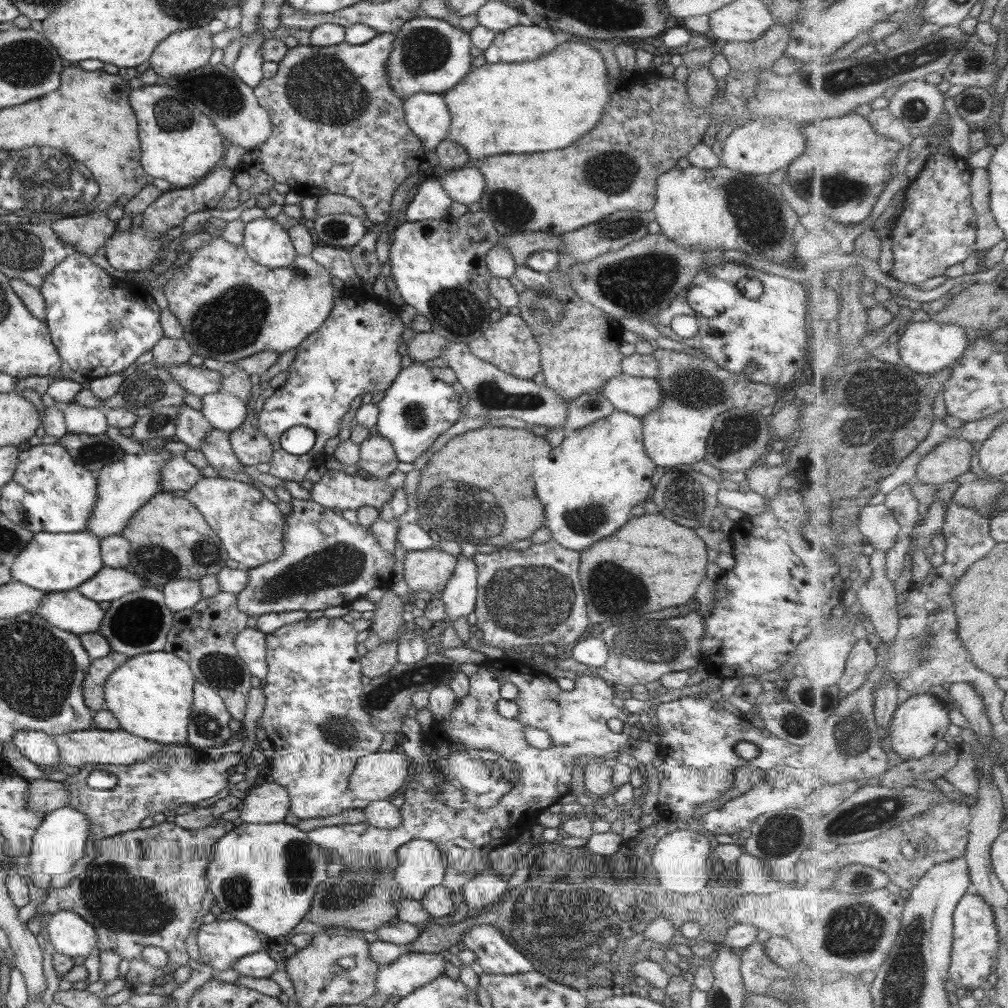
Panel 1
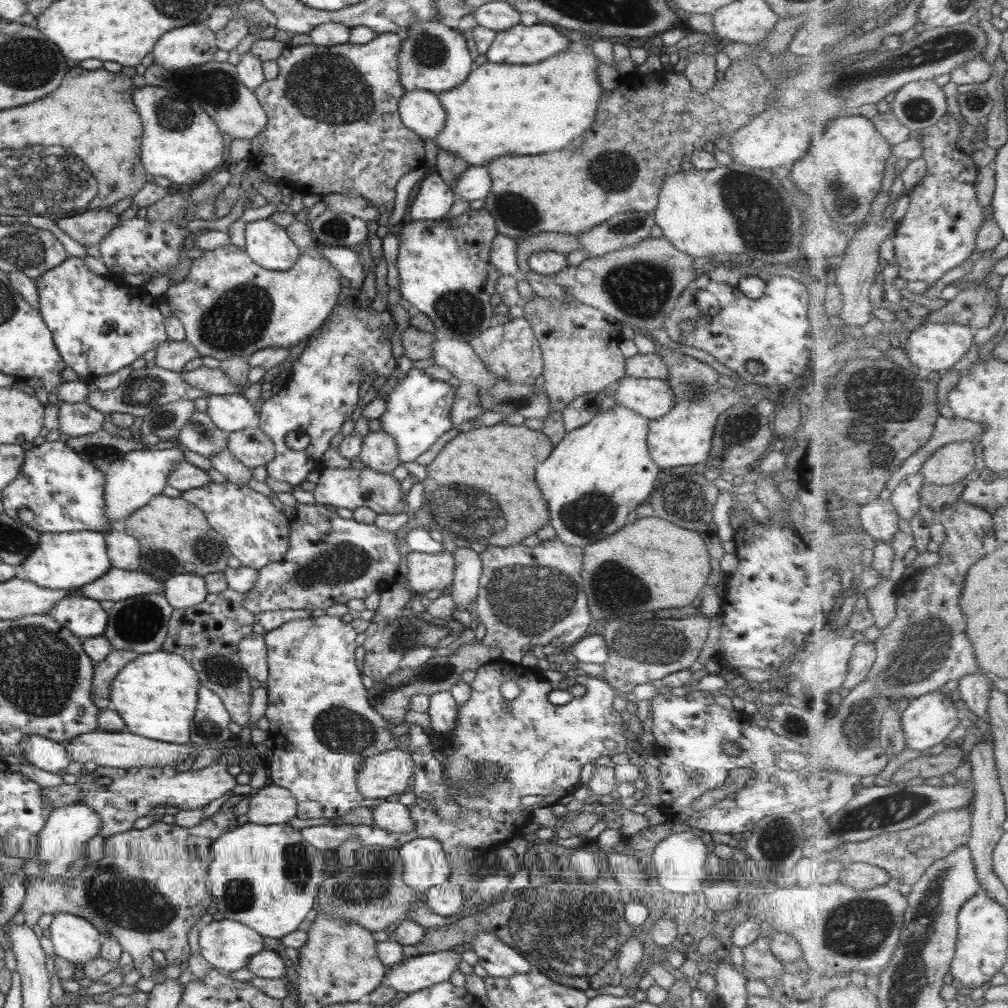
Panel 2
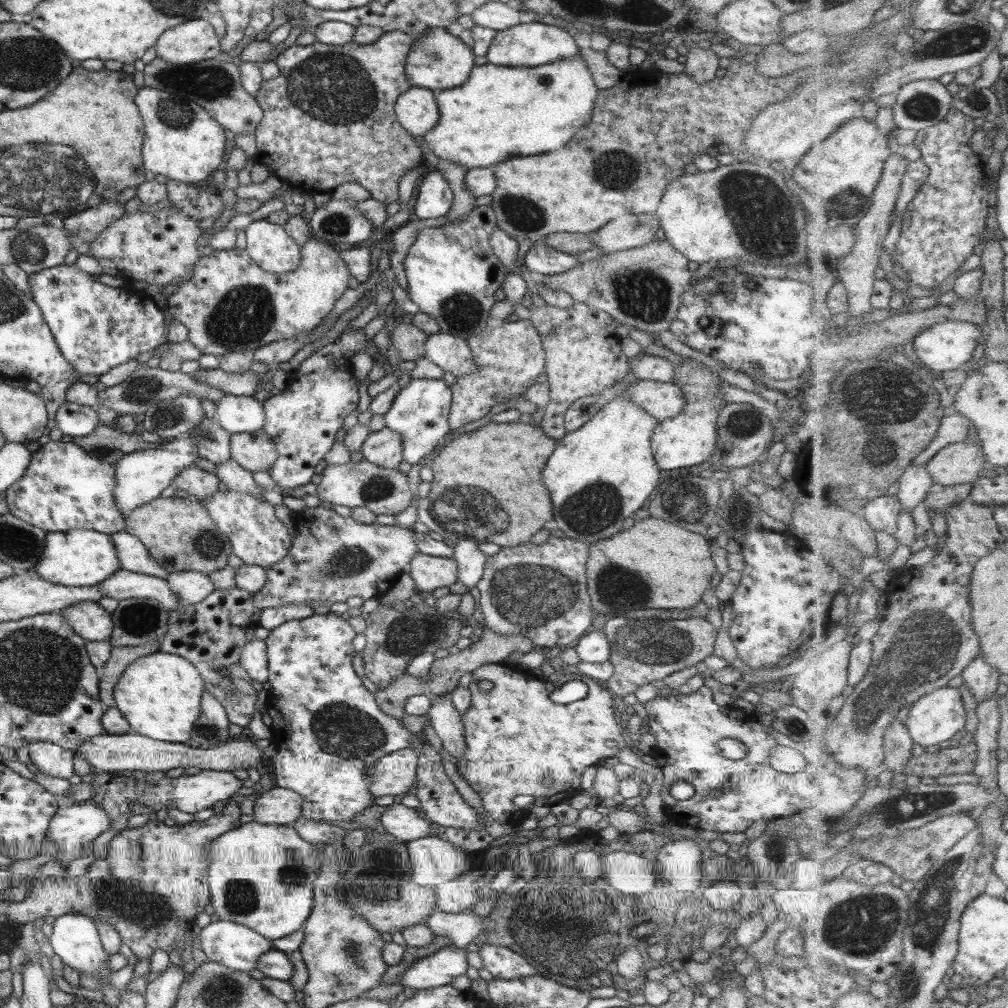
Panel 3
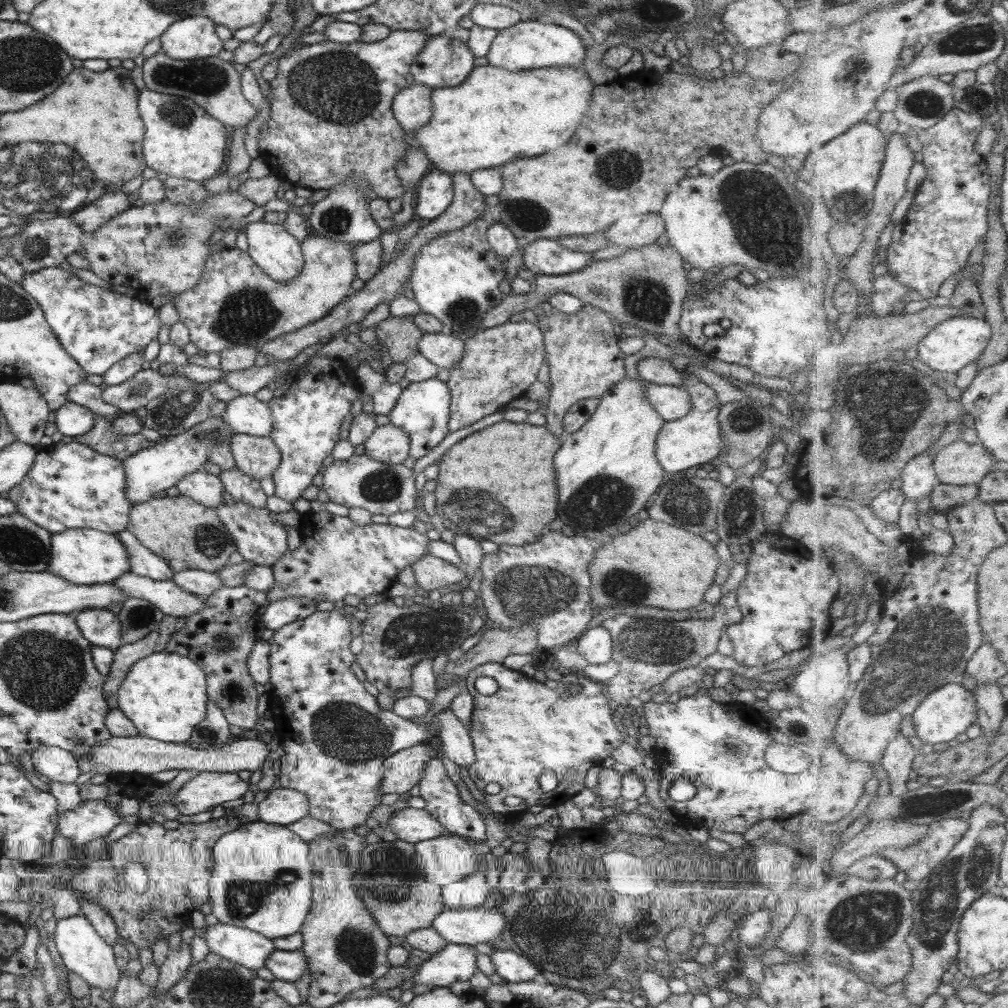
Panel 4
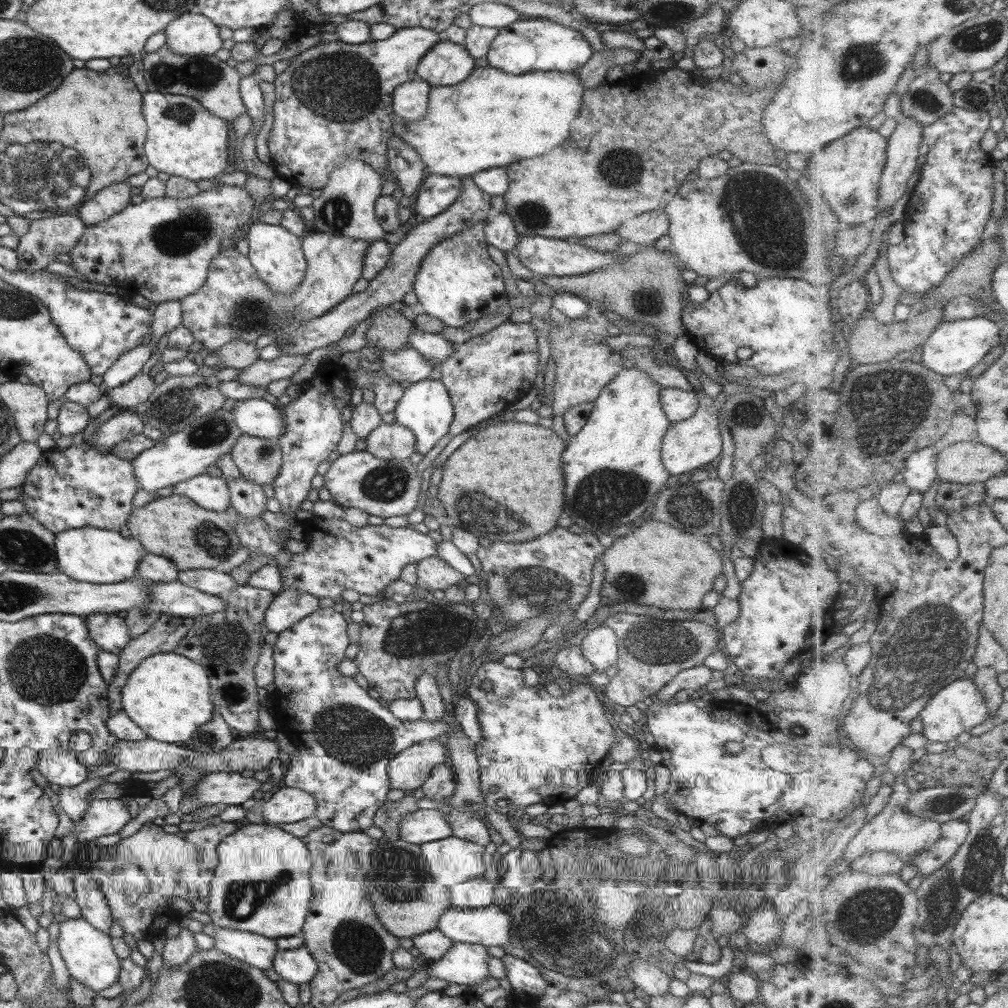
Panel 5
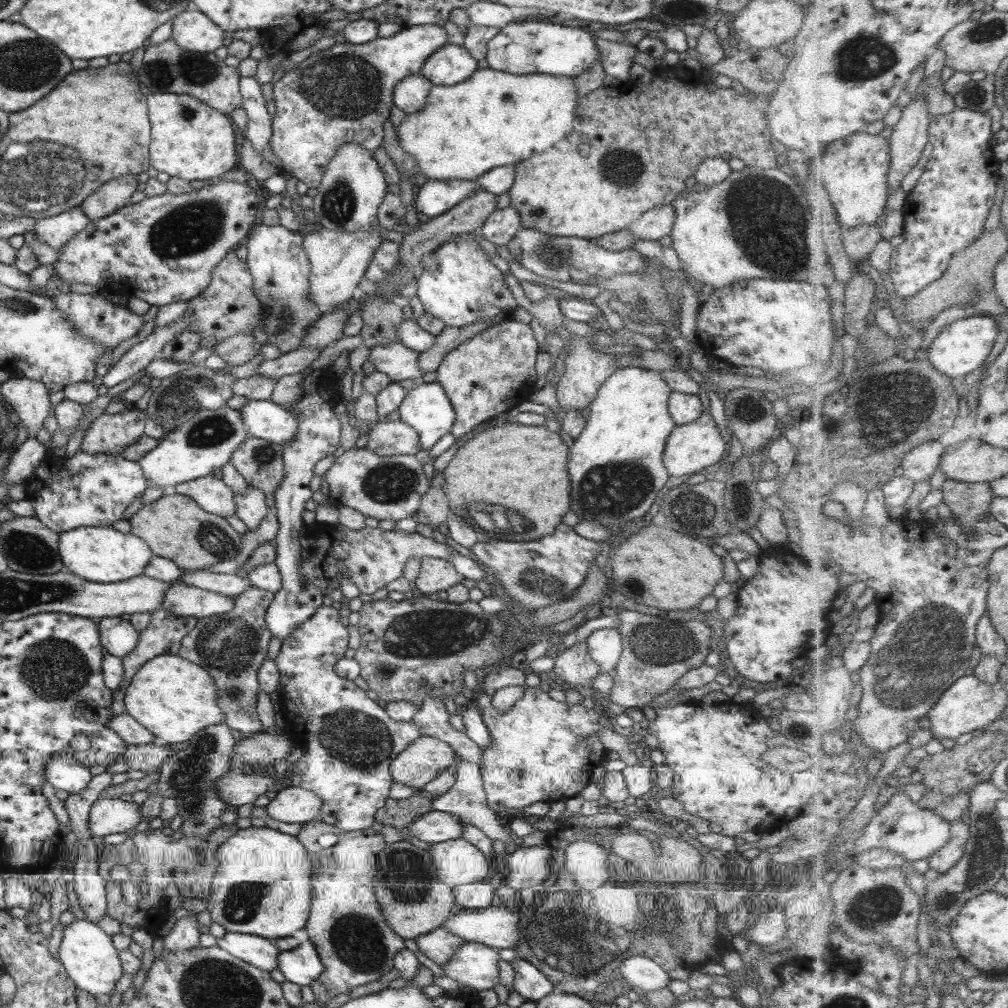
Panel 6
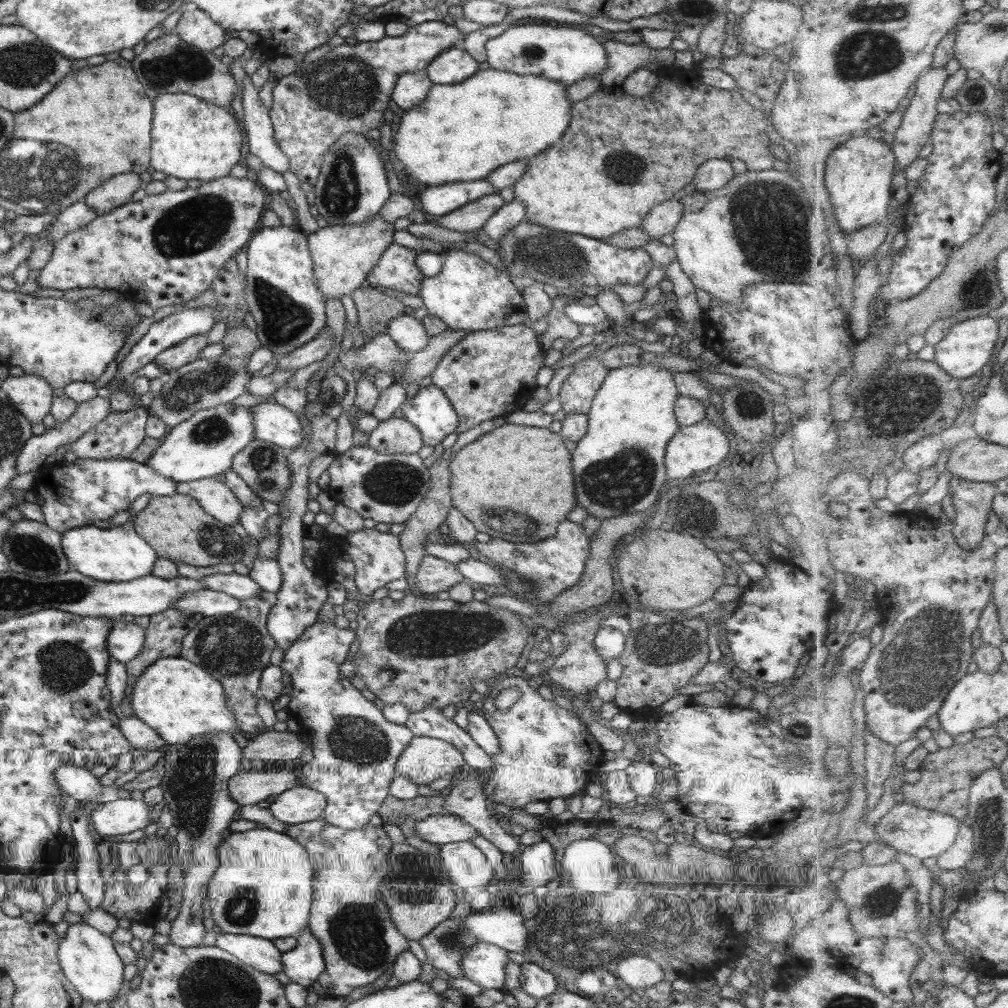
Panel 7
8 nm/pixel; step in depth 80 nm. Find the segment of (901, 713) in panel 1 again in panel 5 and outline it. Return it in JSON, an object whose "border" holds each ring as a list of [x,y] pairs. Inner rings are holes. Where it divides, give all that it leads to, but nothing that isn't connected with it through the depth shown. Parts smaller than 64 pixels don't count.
{"border":[[[960,679],[955,683],[949,684],[943,688],[927,703],[927,706],[921,711],[922,734],[928,742],[951,742],[963,732],[968,732],[975,728],[977,724],[983,724],[990,716],[990,708],[986,703],[986,698],[975,680]]]}

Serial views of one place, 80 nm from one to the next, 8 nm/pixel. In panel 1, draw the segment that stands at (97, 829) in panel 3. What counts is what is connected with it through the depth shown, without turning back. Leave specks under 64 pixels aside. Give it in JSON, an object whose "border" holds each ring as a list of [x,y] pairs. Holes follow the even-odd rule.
{"border":[[[60,807],[45,814],[31,837],[31,850],[28,856],[30,874],[65,874],[76,860],[84,855],[84,841],[88,831],[88,820],[83,814],[68,807]]]}

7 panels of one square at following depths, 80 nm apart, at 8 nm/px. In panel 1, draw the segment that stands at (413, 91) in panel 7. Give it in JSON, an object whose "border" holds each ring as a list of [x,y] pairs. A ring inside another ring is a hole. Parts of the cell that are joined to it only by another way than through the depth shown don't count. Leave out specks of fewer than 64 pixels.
{"border":[[[419,92],[402,101],[403,118],[425,151],[447,136],[451,116],[442,95]]]}

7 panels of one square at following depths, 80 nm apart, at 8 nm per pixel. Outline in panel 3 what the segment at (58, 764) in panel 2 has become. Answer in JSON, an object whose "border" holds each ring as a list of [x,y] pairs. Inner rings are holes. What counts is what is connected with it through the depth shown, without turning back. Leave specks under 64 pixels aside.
{"border":[[[45,741],[30,742],[25,748],[25,754],[39,772],[60,779],[74,774],[71,760],[75,752],[72,750]]]}

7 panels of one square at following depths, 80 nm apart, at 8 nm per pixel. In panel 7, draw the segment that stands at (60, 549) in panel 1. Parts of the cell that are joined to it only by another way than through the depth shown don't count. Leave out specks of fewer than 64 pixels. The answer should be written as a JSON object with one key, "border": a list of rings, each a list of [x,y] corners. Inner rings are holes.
{"border":[[[133,514],[125,526],[95,528],[93,525],[73,528],[61,535],[61,551],[67,559],[69,571],[105,583],[127,582],[151,574],[155,552],[131,529]]]}

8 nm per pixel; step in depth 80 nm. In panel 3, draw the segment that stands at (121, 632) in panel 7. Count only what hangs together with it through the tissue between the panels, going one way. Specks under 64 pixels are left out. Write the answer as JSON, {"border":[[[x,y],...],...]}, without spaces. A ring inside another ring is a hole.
{"border":[[[79,602],[61,610],[60,615],[85,641],[107,641],[112,622],[109,613],[95,602]]]}

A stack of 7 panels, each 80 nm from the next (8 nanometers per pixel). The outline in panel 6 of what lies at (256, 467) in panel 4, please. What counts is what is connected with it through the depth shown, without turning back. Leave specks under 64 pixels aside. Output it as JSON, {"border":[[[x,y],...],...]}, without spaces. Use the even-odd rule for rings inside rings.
{"border":[[[245,437],[231,453],[230,463],[246,480],[265,495],[273,493],[282,479],[282,445],[260,438]]]}

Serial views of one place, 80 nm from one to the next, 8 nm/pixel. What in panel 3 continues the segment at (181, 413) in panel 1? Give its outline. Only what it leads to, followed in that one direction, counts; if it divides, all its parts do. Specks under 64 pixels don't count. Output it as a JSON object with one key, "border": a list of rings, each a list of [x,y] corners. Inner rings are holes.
{"border":[[[203,415],[199,422],[188,430],[188,436],[194,442],[196,456],[205,458],[215,465],[230,458],[230,434],[223,430],[214,418]]]}

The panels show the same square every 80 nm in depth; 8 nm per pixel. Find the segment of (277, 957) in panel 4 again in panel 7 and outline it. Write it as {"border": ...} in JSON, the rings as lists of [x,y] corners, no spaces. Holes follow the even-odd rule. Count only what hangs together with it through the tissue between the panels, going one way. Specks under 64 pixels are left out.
{"border":[[[310,932],[303,933],[296,939],[296,945],[280,953],[281,972],[289,982],[307,987],[323,972],[324,962],[320,944]]]}

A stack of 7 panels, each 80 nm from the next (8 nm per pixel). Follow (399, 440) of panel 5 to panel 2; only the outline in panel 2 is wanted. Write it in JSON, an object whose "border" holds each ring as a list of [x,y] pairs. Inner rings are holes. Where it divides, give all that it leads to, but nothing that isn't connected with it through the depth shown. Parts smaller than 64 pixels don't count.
{"border":[[[381,430],[369,431],[363,437],[358,457],[364,466],[383,474],[390,474],[400,464],[395,441]]]}

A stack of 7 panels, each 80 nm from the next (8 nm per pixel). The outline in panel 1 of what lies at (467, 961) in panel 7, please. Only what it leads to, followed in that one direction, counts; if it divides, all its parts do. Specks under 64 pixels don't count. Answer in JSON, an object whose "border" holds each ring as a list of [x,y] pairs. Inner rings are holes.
{"border":[[[439,952],[400,954],[391,964],[380,965],[377,969],[374,980],[375,993],[388,997],[407,996],[432,978],[445,975],[443,961]]]}

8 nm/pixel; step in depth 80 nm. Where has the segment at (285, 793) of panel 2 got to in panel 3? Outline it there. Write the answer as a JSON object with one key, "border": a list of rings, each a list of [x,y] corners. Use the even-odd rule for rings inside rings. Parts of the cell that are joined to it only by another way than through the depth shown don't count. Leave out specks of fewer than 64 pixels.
{"border":[[[272,786],[255,799],[252,815],[259,824],[292,824],[301,817],[301,799],[296,792]]]}

